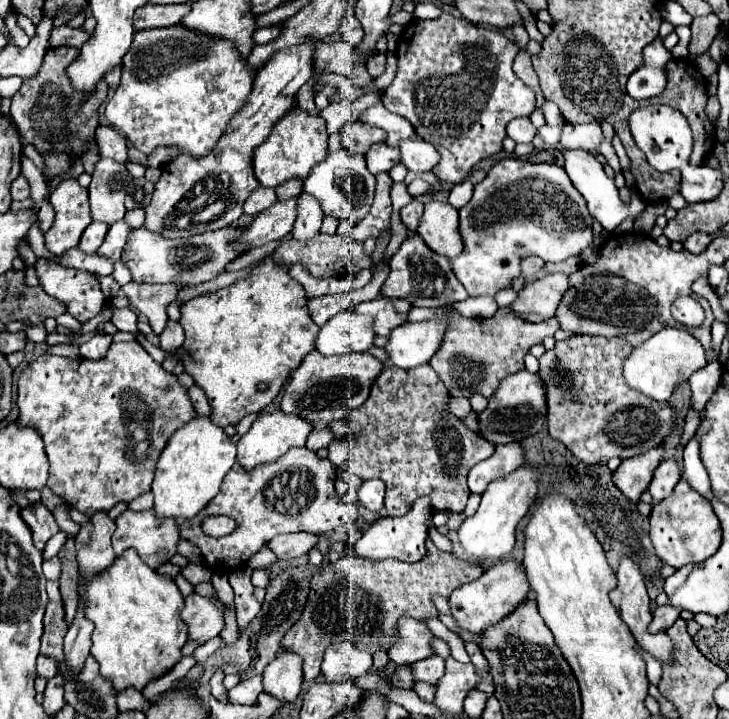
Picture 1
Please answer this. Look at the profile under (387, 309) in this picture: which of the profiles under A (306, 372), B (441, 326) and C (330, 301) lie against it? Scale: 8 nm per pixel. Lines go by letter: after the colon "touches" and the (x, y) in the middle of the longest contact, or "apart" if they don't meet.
A: apart
B: touches (396, 327)
C: touches (365, 301)

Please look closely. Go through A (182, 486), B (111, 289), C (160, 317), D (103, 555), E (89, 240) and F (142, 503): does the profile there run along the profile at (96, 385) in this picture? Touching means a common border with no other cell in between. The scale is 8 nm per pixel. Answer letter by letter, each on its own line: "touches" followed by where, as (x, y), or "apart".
A: touches (163, 449)
B: apart
C: apart
D: touches (97, 512)
E: apart
F: touches (139, 495)

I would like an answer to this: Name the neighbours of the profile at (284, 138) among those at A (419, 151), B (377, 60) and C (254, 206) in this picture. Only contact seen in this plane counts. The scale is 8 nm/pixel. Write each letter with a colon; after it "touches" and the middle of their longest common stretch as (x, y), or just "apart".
A: apart
B: apart
C: touches (267, 186)

